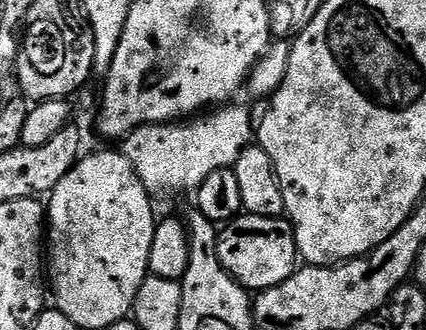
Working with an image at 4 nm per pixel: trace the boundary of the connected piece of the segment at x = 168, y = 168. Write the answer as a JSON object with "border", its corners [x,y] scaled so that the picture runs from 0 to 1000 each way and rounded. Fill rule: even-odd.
{"border":[[[523,315],[415,376],[329,382],[296,409],[282,442],[284,464],[296,470],[352,591],[462,579],[465,564],[498,533],[498,521],[547,506],[592,418],[585,339],[568,321],[549,318]]]}

